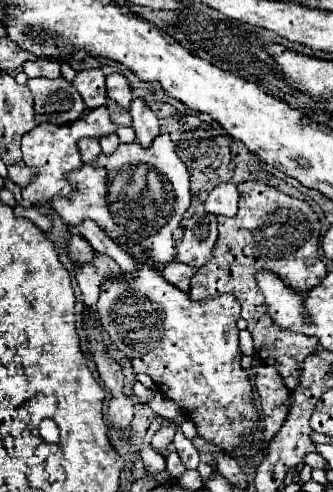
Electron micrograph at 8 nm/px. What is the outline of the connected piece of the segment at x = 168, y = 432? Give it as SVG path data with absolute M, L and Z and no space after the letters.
M162 427L162 429L158 429L156 433L154 433L154 437L152 437L152 447L156 449L156 451L162 451L162 449L166 449L170 443L172 443L172 439L174 439L174 429L172 427Z

